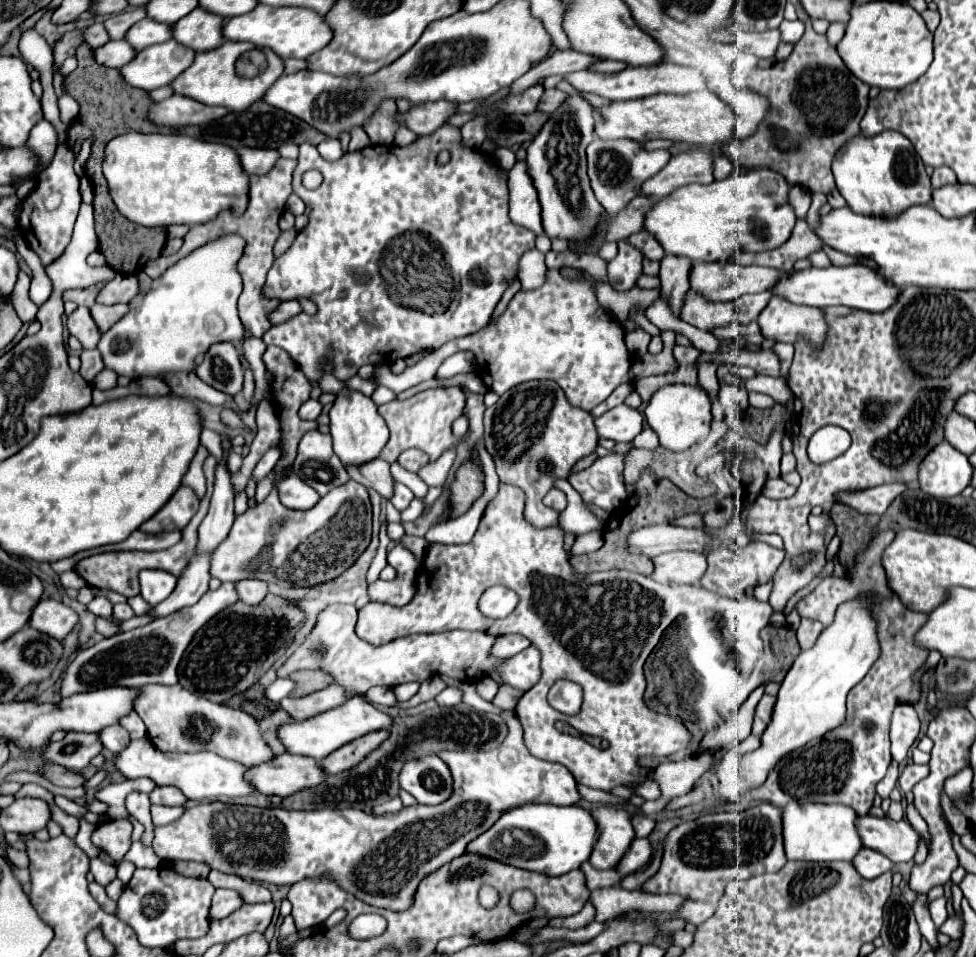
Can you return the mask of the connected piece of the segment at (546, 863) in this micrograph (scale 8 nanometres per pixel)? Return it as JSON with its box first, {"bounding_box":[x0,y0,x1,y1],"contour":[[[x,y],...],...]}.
{"bounding_box":[467,804,599,876],"contour":[[[525,804],[505,812],[493,828],[475,838],[467,852],[477,852],[493,860],[513,864],[517,868],[535,870],[547,876],[561,876],[577,870],[589,860],[593,844],[599,836],[599,824],[587,808],[581,806],[553,806],[553,804]]]}

